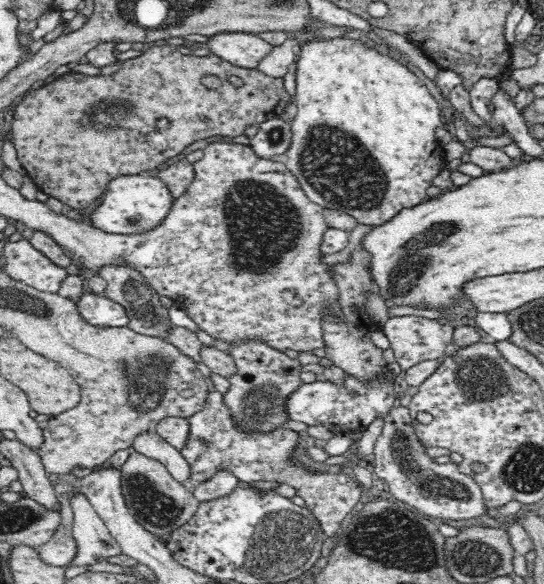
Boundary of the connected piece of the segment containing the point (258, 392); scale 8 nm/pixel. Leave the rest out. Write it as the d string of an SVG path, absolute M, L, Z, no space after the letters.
M246 337L237 341L228 343L228 354L234 361L235 371L227 376L228 389L223 393L222 403L228 409L228 415L236 423L236 429L248 435L270 435L279 429L286 427L287 422L291 421L287 410L287 403L294 395L297 388L303 383L300 374L302 374L302 362L298 357L292 358L284 351L280 351L270 345L268 342L254 337Z

